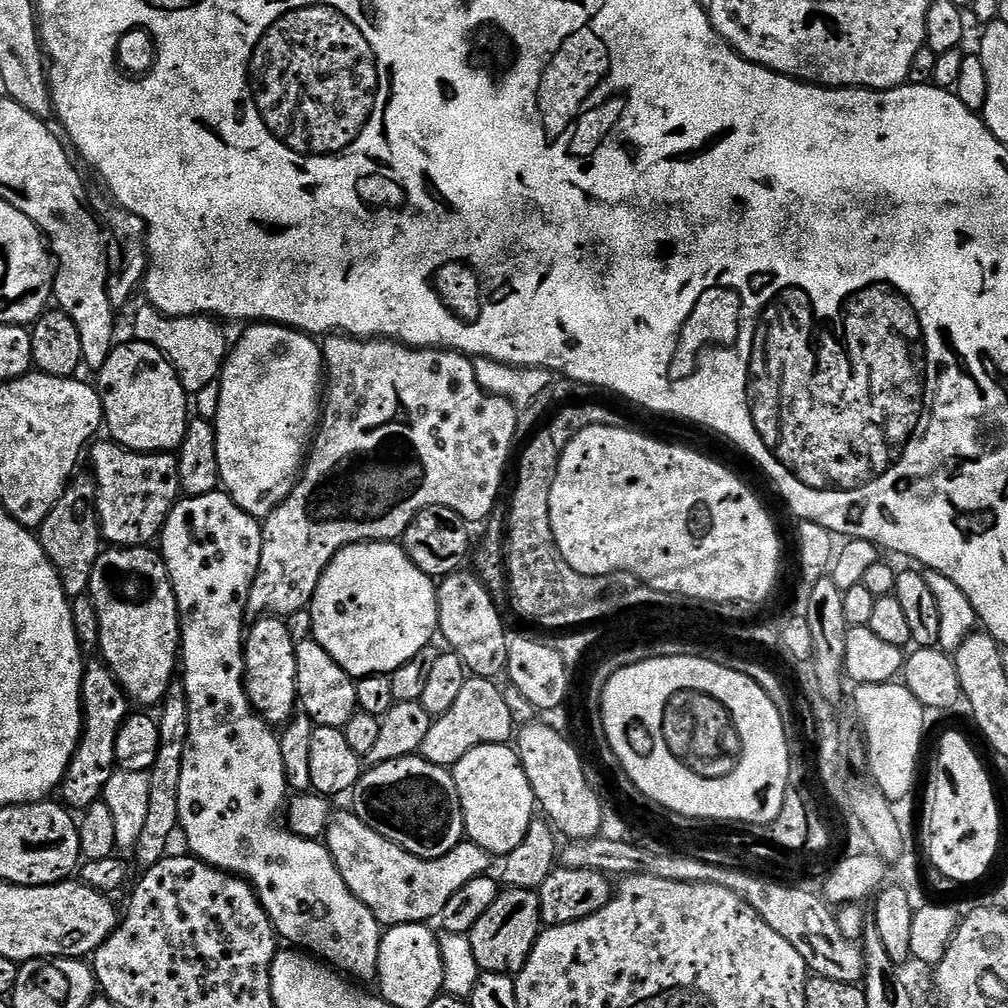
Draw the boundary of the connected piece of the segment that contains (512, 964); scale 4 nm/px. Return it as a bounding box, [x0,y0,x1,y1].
[467,887,541,977]

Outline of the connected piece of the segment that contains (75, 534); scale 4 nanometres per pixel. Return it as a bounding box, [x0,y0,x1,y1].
[38,474,102,598]

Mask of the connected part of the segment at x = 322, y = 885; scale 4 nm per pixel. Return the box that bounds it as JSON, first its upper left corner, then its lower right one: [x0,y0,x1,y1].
[158,490,382,982]

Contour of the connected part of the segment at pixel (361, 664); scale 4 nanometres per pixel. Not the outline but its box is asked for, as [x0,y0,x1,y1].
[310,543,440,678]

